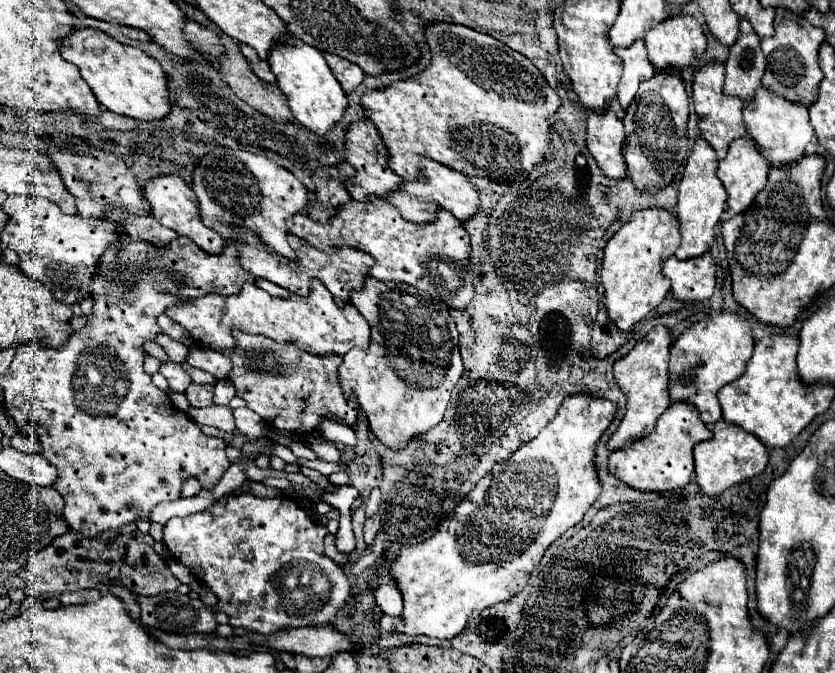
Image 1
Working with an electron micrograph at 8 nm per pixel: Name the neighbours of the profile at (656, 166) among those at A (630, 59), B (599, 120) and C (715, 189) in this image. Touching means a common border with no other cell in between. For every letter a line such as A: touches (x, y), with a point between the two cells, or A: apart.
A: touches (638, 87)
B: touches (623, 143)
C: touches (686, 157)

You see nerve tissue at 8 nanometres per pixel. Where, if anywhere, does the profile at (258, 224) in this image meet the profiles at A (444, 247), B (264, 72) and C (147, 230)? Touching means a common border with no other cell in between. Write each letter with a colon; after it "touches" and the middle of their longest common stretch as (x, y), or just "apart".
A: touches (291, 218)
B: apart
C: apart

